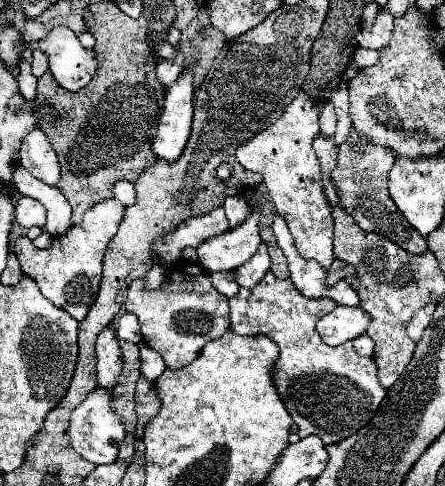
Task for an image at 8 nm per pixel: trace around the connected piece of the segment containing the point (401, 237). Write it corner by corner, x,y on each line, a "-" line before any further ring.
352,129
346,143
338,147
338,165
332,171
332,181
338,189
340,205
346,209
346,213
354,217
360,229
378,233
410,253
416,255
426,253
428,251
426,239
420,233
416,233
416,229
410,227
410,223
400,215
396,203
392,203
392,197
388,195
388,175
392,163
394,163
394,153
390,149
372,145
364,135

